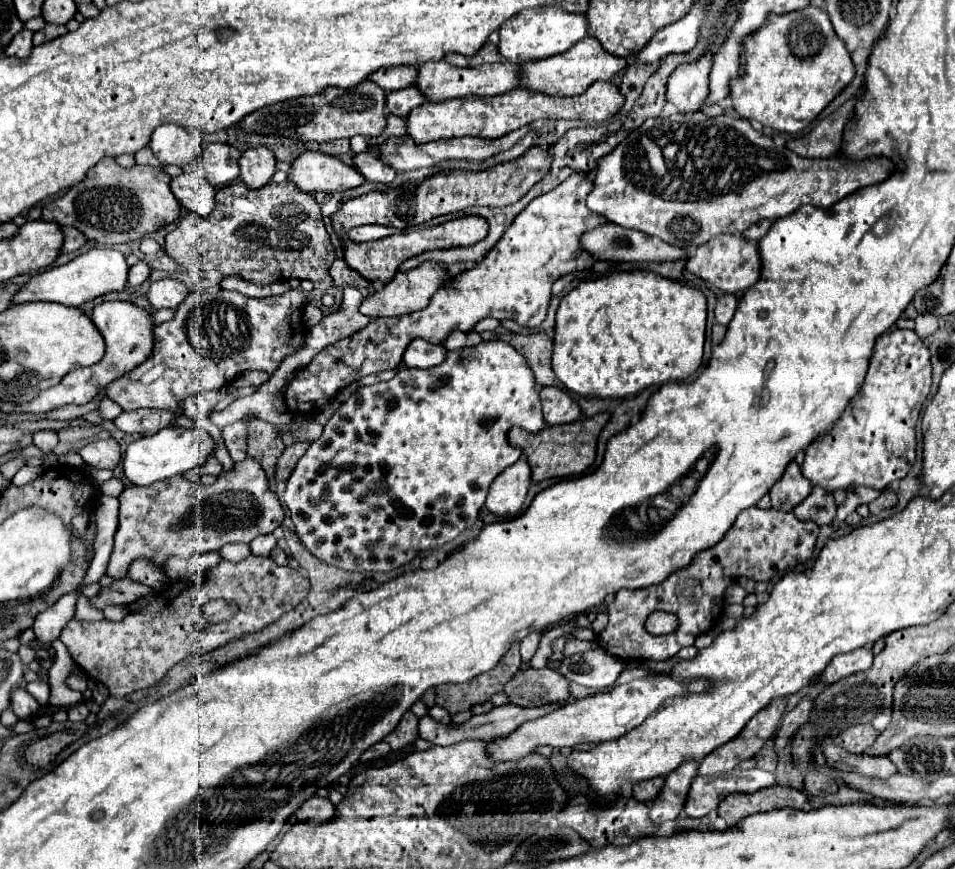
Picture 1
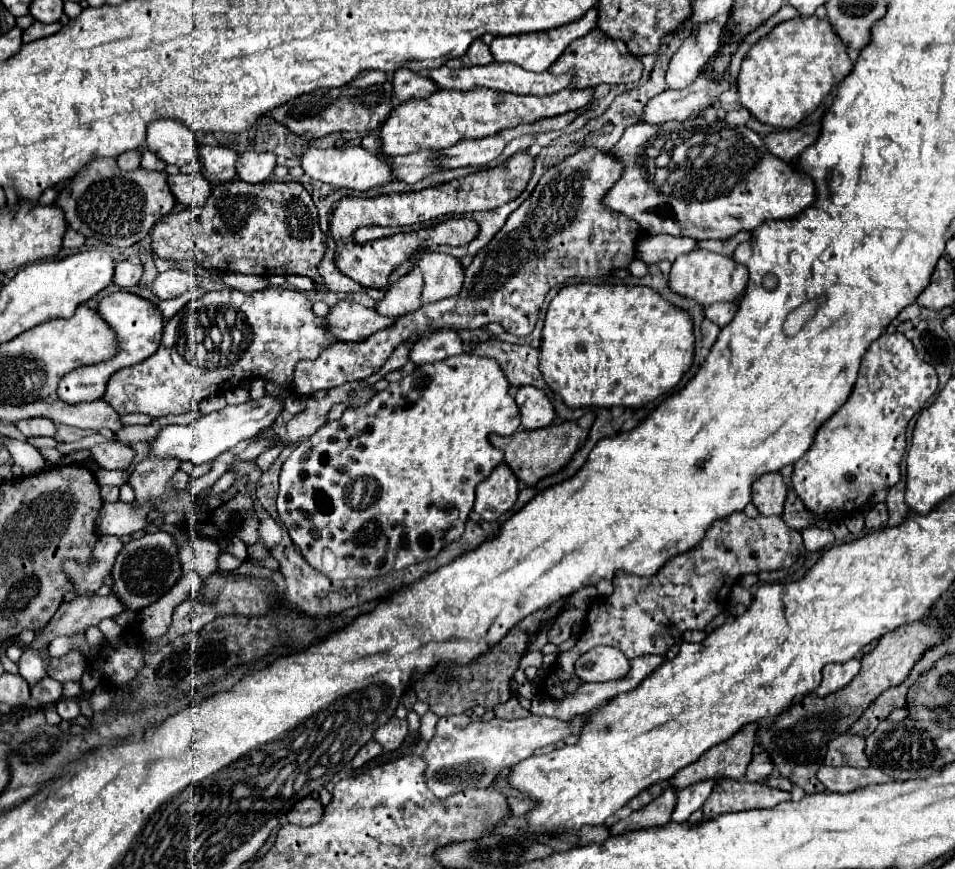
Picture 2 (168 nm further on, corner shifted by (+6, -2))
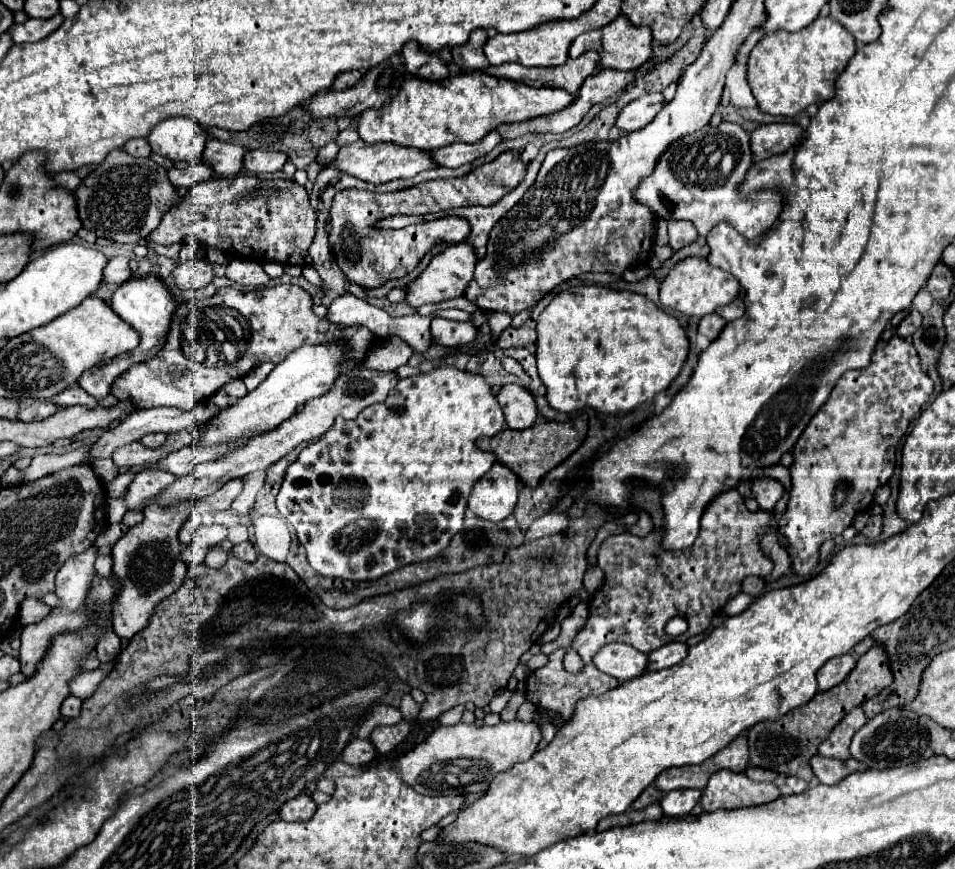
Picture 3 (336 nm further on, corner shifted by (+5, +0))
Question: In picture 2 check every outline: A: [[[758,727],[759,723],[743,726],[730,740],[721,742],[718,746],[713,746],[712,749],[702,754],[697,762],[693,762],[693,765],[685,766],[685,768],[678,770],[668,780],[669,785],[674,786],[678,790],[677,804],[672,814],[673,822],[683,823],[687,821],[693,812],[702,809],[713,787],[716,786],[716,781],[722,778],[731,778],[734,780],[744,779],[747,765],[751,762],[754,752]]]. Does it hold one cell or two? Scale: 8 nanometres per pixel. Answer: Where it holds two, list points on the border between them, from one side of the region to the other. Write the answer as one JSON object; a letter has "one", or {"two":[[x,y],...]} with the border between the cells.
{"A":{"two":[[715,781],[712,778],[700,779],[682,787],[678,791]]}}

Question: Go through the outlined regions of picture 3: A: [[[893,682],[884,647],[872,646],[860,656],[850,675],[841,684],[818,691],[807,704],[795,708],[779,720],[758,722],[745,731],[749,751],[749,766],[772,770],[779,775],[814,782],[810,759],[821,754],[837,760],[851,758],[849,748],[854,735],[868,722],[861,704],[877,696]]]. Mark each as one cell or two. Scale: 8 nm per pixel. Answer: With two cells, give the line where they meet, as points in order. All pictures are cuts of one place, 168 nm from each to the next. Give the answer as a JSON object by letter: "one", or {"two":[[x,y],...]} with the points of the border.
{"A":{"two":[[860,705],[855,706],[817,746],[819,753]]}}

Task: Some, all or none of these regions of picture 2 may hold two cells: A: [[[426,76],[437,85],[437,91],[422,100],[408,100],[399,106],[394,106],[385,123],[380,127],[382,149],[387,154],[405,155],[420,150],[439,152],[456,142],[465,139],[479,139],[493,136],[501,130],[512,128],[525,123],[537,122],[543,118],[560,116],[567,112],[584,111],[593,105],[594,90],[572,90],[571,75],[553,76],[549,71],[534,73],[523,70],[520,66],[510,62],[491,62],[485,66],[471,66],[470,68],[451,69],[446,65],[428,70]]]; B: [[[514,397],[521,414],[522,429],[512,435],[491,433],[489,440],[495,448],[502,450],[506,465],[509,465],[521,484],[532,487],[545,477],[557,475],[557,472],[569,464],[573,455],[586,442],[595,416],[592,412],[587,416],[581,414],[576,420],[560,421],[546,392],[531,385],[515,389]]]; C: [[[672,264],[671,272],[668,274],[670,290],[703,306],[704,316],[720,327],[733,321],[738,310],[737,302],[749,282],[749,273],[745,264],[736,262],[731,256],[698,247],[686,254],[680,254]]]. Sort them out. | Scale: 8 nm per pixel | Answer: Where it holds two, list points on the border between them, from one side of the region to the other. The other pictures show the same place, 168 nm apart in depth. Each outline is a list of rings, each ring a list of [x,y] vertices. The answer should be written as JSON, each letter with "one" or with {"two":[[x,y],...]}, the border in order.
{"A":{"two":[[569,87],[542,96],[504,92],[482,86],[467,90],[437,89]]},"B":{"two":[[557,420],[544,427],[522,429]]},"C":{"two":[[736,302],[734,300],[715,301],[704,309]]}}

